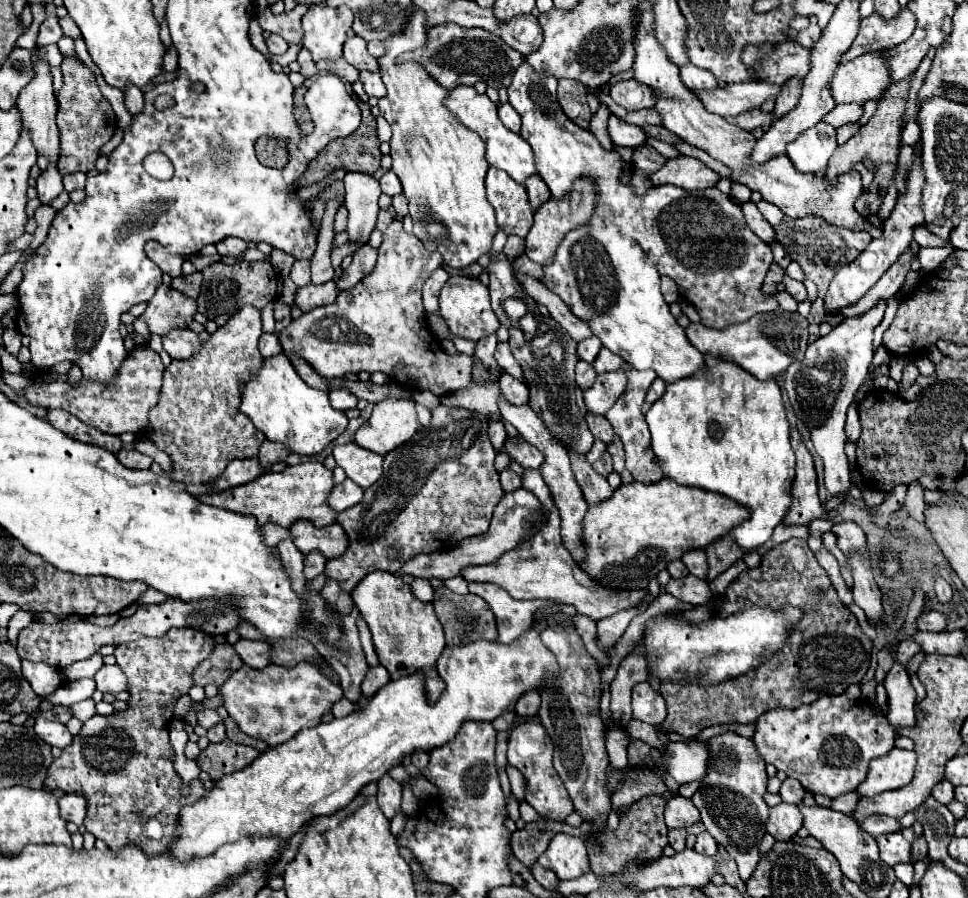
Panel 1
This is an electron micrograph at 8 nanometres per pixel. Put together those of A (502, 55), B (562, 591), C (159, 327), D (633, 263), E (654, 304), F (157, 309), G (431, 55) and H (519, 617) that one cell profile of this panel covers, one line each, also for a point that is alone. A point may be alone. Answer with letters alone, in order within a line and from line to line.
A G
B
C F
D E
H

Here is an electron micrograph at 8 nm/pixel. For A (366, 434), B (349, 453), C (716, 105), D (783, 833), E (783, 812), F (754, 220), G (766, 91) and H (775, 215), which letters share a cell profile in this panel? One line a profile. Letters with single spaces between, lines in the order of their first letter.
A
B
C G
D E
F
H

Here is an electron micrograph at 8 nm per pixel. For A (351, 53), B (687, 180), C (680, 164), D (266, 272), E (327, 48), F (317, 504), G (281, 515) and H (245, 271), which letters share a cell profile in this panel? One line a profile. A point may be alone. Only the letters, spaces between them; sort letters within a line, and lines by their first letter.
A
B C
D H
E
F G

